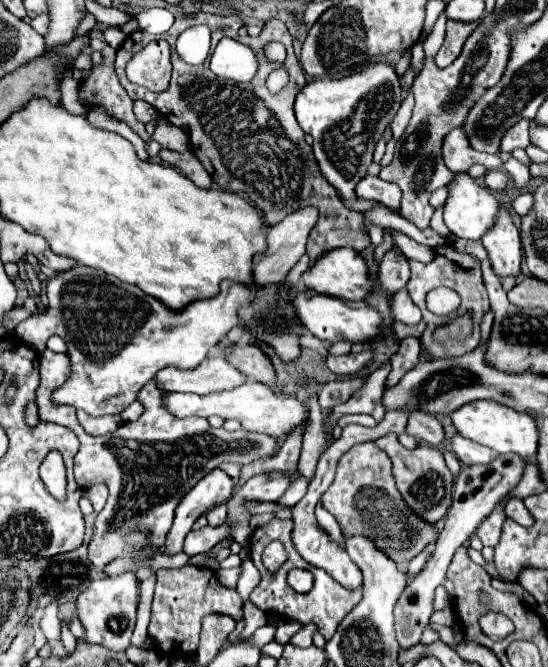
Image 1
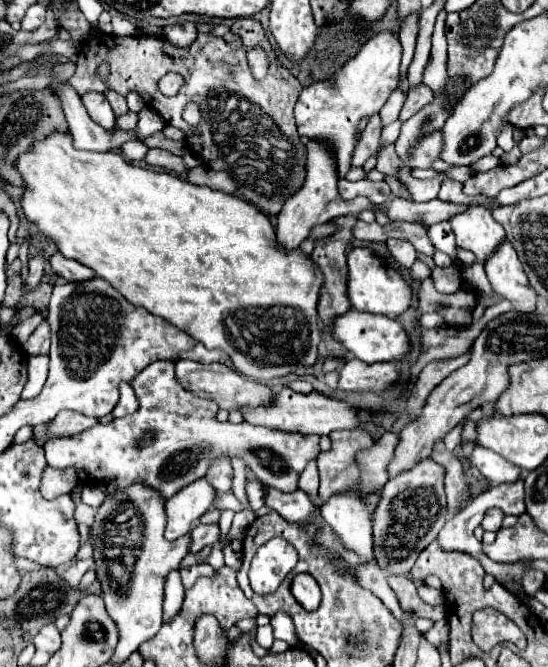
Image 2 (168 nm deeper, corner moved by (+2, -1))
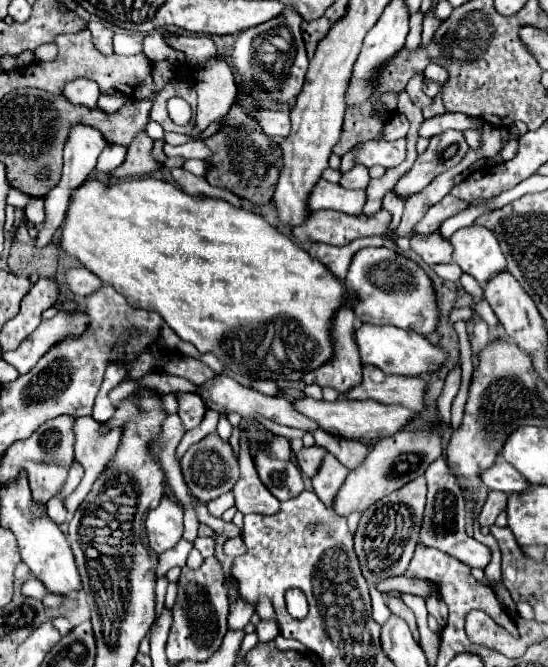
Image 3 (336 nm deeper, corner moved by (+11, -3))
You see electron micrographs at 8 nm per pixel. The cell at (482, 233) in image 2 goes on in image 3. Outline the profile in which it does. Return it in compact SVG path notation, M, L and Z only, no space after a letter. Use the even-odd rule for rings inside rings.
M471 224L461 228L449 238L449 242L453 246L453 262L479 284L485 284L489 276L495 276L495 272L507 270L499 242L485 226Z

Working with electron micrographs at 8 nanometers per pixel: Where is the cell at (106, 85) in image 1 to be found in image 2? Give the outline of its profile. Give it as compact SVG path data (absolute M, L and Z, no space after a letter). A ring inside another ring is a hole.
M106 92L106 98L108 98L108 102L112 104L112 110L114 110L116 116L122 116L122 114L128 112L126 98L124 98L124 96L120 96L120 94L116 94L116 92Z

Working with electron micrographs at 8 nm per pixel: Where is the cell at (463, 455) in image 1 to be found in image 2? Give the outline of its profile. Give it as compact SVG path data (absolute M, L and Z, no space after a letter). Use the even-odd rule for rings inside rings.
M482 446L474 448L472 462L494 486L512 484L522 478L522 470L518 466L514 466L512 462L506 462L502 456L498 456L492 450L482 448Z

